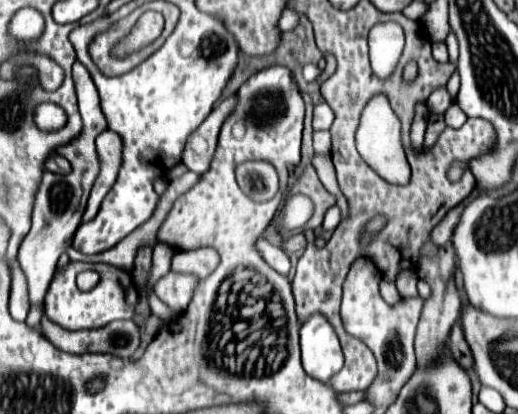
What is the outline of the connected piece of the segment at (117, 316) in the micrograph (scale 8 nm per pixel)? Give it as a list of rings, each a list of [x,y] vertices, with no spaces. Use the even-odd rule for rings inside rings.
[[[72,261],[50,283],[50,289],[46,293],[46,317],[50,317],[50,321],[54,323],[60,323],[62,329],[98,329],[108,325],[110,321],[133,320],[137,299],[135,289],[128,289],[126,292],[126,288],[122,287],[120,269],[106,263]],[[80,271],[96,271],[100,275],[100,281],[94,289],[80,291],[76,287],[76,275]]]

